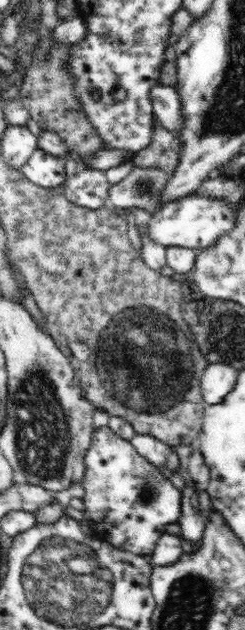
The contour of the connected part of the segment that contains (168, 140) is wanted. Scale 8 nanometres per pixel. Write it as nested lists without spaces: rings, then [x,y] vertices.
[[[156,117],[153,120],[153,140],[147,148],[133,155],[132,162],[139,168],[160,168],[167,174],[173,174],[178,162],[178,138],[174,137]]]

